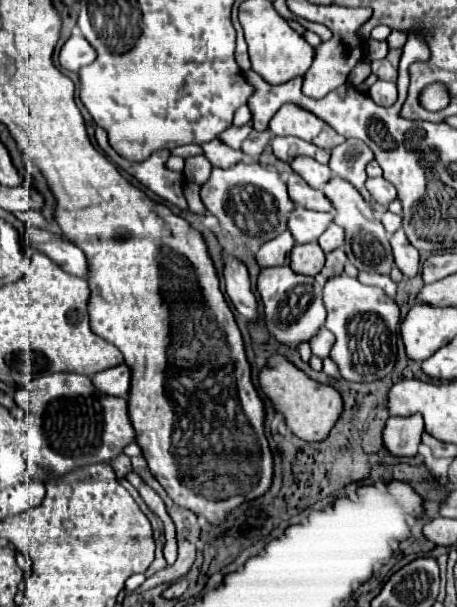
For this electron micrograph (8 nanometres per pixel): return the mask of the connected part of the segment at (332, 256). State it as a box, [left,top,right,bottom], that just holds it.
[322,248,346,278]

